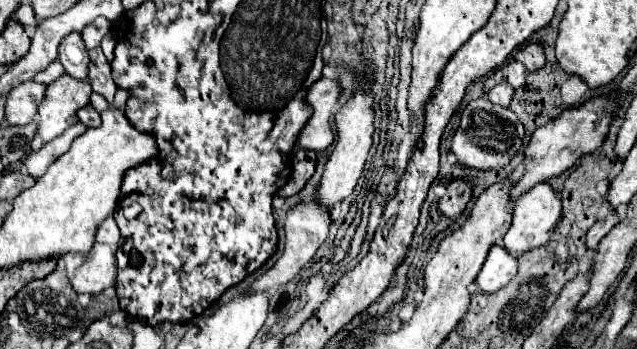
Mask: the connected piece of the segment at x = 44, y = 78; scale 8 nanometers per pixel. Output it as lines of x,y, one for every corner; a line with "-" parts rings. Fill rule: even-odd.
54,61
52,65
48,65
48,69
44,69
44,71
36,73
36,79
34,79
34,81
48,85
48,83
56,81
56,79
58,79
58,77
62,77
62,75
64,75
64,67
62,67
58,61

